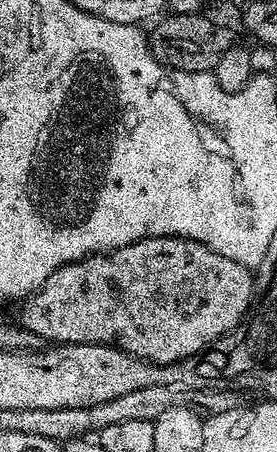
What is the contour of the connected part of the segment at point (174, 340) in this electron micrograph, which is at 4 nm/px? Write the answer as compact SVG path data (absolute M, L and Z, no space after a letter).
M144 238L135 244L127 244L118 250L110 250L107 254L93 254L89 258L81 258L77 262L69 262L59 267L38 290L24 299L21 310L20 325L29 329L36 336L43 337L46 343L60 344L79 342L83 345L114 346L124 354L134 354L136 358L142 358L144 362L178 362L189 358L193 354L200 354L208 346L218 342L220 338L233 331L249 312L249 305L253 303L254 275L250 267L243 264L235 264L235 260L227 260L227 256L219 256L219 252L211 252L201 242L192 242L186 238Z

